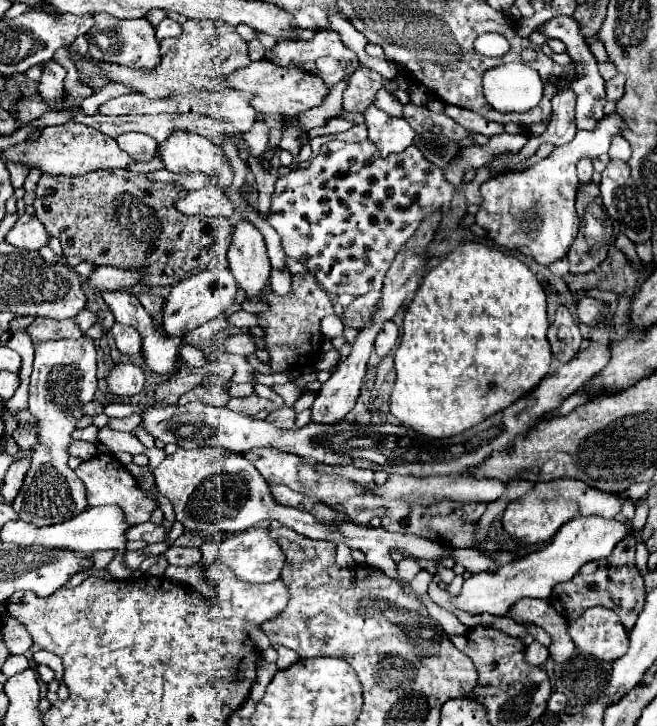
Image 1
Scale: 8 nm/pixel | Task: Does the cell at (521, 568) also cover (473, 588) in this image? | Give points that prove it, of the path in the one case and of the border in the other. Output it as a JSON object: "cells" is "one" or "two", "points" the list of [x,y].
{"cells":"one","points":[[498,582]]}

